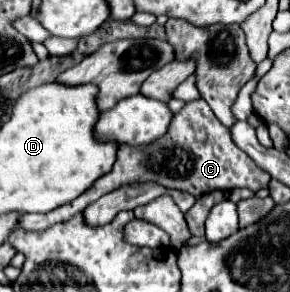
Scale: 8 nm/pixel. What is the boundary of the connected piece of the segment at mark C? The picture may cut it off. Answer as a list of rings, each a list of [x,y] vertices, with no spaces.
[[[194,100],[194,102],[188,102],[186,108],[182,108],[174,116],[170,130],[162,138],[158,138],[150,144],[144,144],[144,146],[120,146],[118,158],[116,158],[112,170],[108,174],[100,176],[92,184],[92,188],[88,188],[82,196],[56,208],[54,212],[24,214],[20,220],[20,226],[24,230],[46,230],[52,224],[70,220],[72,216],[82,212],[88,204],[98,200],[102,194],[116,190],[120,184],[138,184],[138,182],[156,182],[170,190],[190,192],[192,196],[198,198],[212,190],[268,188],[270,174],[262,172],[262,168],[258,168],[254,164],[254,160],[250,160],[250,156],[246,156],[246,152],[242,152],[234,144],[230,130],[214,116],[214,112],[210,110],[210,106],[204,100]]]

